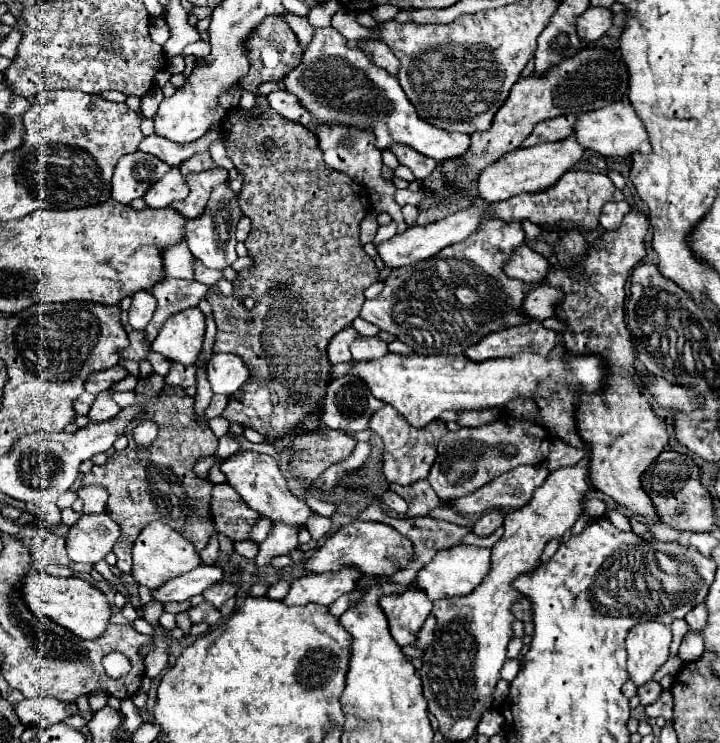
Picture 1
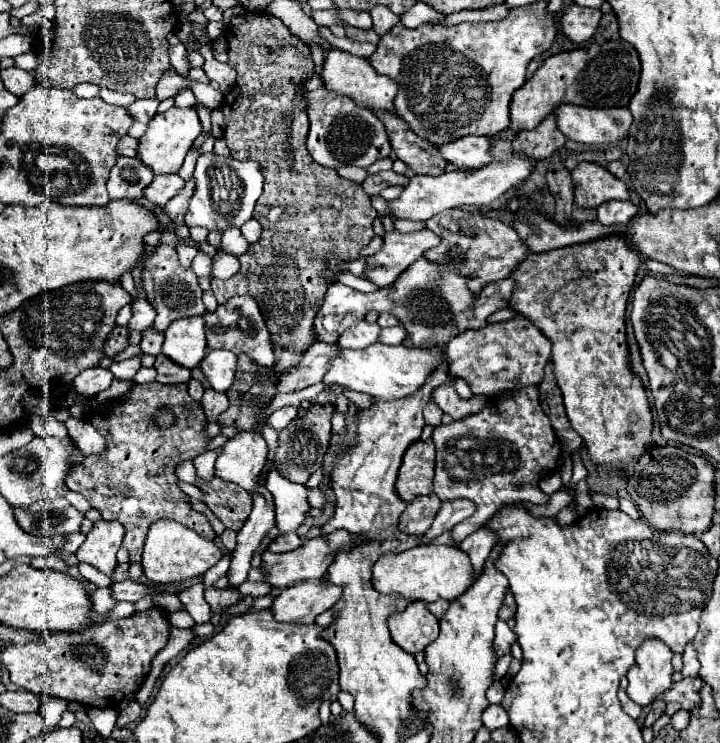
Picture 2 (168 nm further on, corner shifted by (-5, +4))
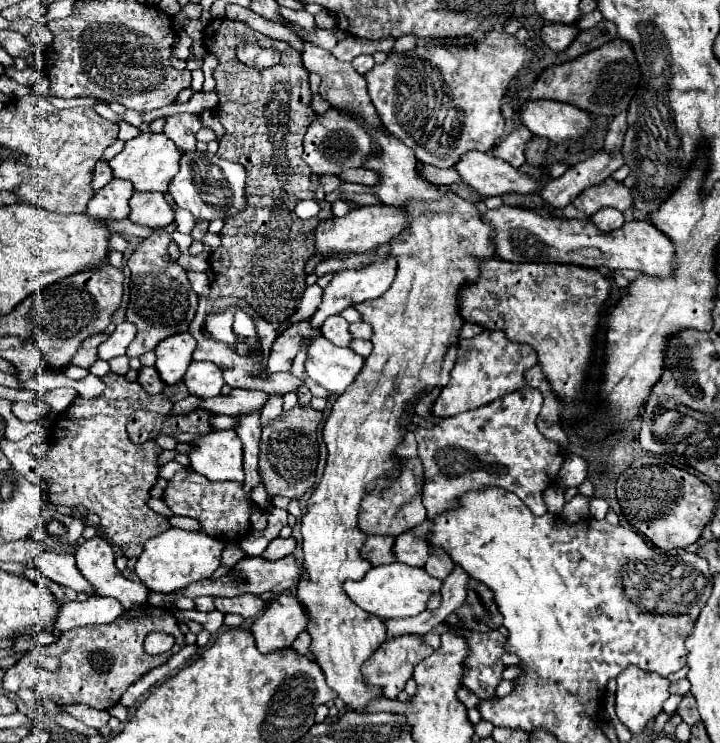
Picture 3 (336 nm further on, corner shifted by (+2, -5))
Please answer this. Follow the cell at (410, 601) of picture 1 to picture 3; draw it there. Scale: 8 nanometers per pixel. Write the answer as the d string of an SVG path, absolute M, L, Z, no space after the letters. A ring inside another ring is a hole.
M419 634L387 638L363 664L363 674L367 682L383 686L387 698L397 698L399 690L413 676L413 668L431 654L433 648Z

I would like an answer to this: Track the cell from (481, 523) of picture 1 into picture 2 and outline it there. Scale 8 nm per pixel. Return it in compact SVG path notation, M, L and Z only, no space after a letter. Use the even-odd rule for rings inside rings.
M478 529L470 537L466 537L462 541L462 545L458 545L462 551L468 553L470 563L472 563L472 569L474 569L474 577L480 577L482 575L484 563L486 563L488 555L490 555L494 543L496 543L494 533L490 533L488 529Z

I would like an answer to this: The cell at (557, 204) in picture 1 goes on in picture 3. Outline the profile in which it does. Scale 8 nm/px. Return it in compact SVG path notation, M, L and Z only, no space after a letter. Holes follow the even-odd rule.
M607 178L599 184L583 190L571 204L577 210L585 212L587 216L593 216L597 210L601 210L605 206L611 206L611 208L625 212L633 202L631 202L631 194L629 194L627 186L623 186L623 182Z

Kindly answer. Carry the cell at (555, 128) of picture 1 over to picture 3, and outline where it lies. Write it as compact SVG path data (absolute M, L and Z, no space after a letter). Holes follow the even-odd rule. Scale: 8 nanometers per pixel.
M517 126L509 136L505 136L497 148L493 150L493 156L509 162L513 168L519 168L525 164L525 146L533 140L533 134L525 126Z

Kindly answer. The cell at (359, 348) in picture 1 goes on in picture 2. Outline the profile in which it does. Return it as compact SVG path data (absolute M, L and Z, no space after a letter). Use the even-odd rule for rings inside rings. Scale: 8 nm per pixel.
M362 319L342 333L342 337L338 339L338 345L348 349L364 349L378 341L378 333L380 333L380 327L376 323L366 323Z

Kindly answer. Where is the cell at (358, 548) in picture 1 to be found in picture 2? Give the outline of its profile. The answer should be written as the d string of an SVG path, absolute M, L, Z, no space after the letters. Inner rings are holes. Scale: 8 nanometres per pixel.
M336 531L332 533L330 537L316 537L316 539L310 539L306 541L304 545L300 545L298 549L290 551L290 553L280 553L280 555L274 555L272 551L264 551L262 553L262 571L264 571L264 581L268 581L272 587L290 587L294 583L300 583L300 581L320 581L322 575L326 575L326 569L328 565L332 563L334 559L334 551L338 547L344 547L344 549L350 549L352 545L356 543L356 539L346 533L346 531Z

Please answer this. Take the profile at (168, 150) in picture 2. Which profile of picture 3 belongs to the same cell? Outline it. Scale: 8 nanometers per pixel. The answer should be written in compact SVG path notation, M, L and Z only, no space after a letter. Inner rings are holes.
M147 132L125 142L125 148L115 158L109 160L109 166L115 176L131 180L135 190L139 192L167 192L169 182L179 172L179 158L181 158L181 150L175 146L171 138L167 138L163 132L159 134Z

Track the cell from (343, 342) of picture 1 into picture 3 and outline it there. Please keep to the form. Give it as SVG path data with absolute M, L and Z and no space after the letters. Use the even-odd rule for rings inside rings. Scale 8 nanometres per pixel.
M231 390L227 396L215 396L215 398L207 398L203 400L201 408L213 412L213 414L229 414L229 416L237 416L237 414L253 414L257 410L261 410L267 400L271 398L271 394L267 392L259 392L259 390Z

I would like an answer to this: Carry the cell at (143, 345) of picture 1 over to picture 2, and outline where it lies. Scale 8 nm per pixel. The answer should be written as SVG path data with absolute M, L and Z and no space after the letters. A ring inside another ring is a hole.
M114 327L114 333L110 333L110 337L106 339L102 353L106 353L108 357L118 355L122 349L128 347L128 329L126 327Z

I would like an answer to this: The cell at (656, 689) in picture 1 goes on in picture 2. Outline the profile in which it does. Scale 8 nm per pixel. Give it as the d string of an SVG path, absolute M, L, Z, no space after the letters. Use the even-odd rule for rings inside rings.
M686 677L682 679L680 683L674 683L672 689L668 689L660 699L664 699L666 703L668 701L678 701L682 705L682 709L692 709L692 707L698 707L700 705L700 697L698 697L698 691L702 689L702 679L700 677Z

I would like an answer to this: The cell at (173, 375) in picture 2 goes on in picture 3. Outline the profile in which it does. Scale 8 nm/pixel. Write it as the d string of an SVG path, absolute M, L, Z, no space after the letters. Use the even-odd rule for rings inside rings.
M151 366L151 368L141 368L137 382L139 382L149 394L163 394L165 382L161 380L161 376L159 376L159 372L157 372L155 366Z

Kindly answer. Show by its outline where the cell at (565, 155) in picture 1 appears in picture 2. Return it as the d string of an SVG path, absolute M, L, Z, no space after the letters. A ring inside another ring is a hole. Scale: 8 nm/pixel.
M510 159L494 165L486 165L482 169L470 169L470 171L446 171L438 177L432 175L414 175L408 185L404 187L402 195L394 201L388 201L390 217L392 219L410 219L410 221L426 221L434 217L440 211L456 209L464 205L490 205L496 201L496 197L504 195L510 187L516 183L528 179L532 173L532 165L528 159Z

